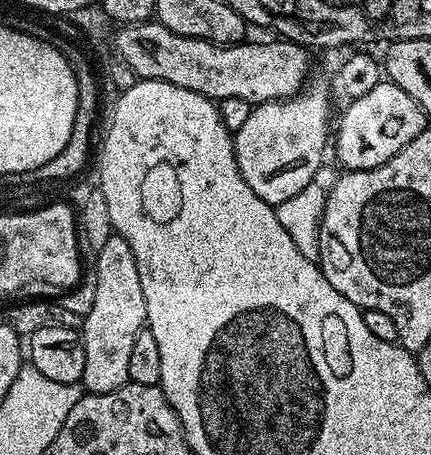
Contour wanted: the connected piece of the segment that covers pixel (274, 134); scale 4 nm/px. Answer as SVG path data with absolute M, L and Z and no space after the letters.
M309 82L297 95L288 99L270 99L266 103L257 103L252 108L250 117L232 136L236 164L240 176L262 197L262 201L270 204L287 201L294 193L306 189L319 175L320 166L324 163L324 150L330 147L330 123L328 114L332 111L332 103L328 100L328 87L324 83Z

